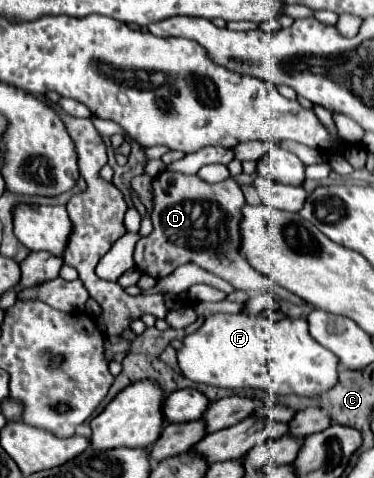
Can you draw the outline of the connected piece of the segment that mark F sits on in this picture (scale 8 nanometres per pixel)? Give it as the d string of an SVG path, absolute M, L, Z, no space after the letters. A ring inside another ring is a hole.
M213 314L205 320L205 324L183 338L183 348L177 350L177 362L179 362L179 368L183 372L185 378L193 380L193 382L201 382L201 384L211 384L211 386L219 386L219 388L257 388L257 390L265 390L273 396L289 396L289 394L297 394L297 396L319 396L321 392L329 390L331 386L335 386L338 382L337 365L339 364L337 356L331 354L329 350L325 350L323 346L319 346L309 330L307 330L307 322L303 318L297 318L297 320L291 320L291 318L285 318L285 320L279 320L279 322L273 322L269 318L253 318L253 316L245 316L245 314Z

